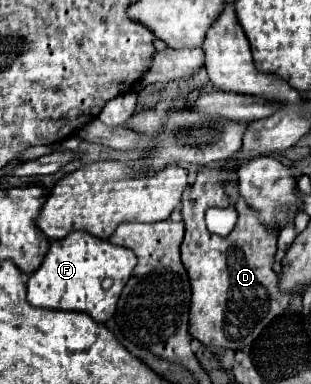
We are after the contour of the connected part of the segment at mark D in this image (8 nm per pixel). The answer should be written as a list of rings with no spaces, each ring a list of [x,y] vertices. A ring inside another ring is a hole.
[[[202,169],[196,183],[188,189],[182,201],[182,217],[186,235],[182,241],[182,263],[188,271],[192,285],[190,303],[190,335],[206,347],[232,349],[250,345],[260,337],[264,327],[284,313],[292,295],[282,295],[278,289],[278,273],[274,273],[276,239],[240,197],[234,209],[238,211],[236,227],[228,237],[212,235],[204,225],[204,211],[210,207],[228,207],[230,199],[224,193],[222,179],[228,177],[226,169]]]

